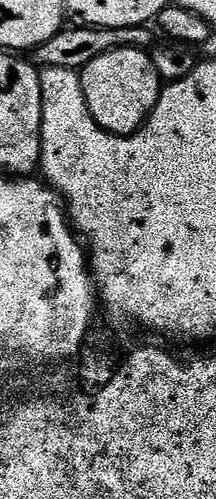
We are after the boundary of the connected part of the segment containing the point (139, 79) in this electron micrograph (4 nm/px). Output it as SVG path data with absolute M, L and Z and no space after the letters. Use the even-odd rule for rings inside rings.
M123 47L97 56L79 71L81 91L91 116L109 134L133 134L144 126L163 89L163 79L144 49Z

